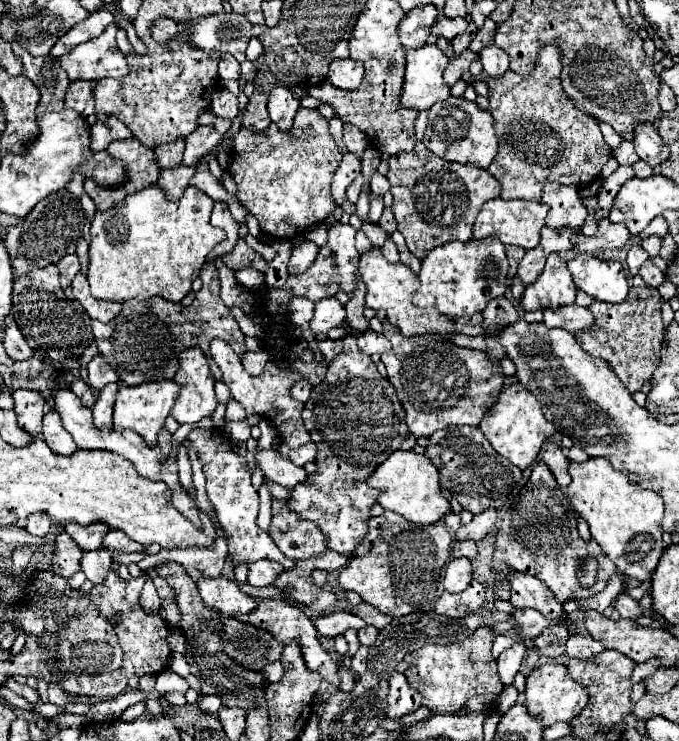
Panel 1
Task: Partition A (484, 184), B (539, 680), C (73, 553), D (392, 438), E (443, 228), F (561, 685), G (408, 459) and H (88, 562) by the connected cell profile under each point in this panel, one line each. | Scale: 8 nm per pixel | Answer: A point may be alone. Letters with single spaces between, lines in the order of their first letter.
A E
B F
C
D
G
H

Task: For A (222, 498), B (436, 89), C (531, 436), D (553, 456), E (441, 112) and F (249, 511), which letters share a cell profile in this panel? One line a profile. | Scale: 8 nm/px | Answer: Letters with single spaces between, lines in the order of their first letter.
A F
B
C
D
E

